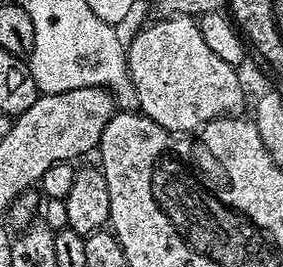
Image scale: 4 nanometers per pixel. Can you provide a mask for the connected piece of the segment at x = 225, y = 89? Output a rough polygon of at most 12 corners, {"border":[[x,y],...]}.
{"border":[[193,16],[126,51],[143,116],[193,134],[242,104]]}

